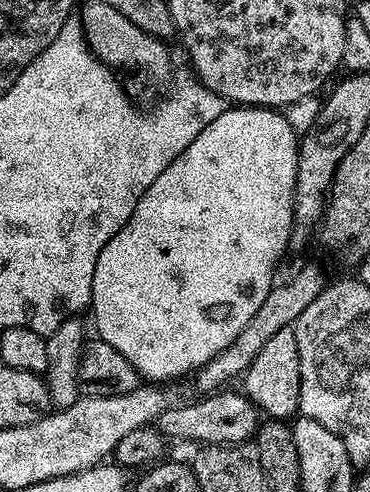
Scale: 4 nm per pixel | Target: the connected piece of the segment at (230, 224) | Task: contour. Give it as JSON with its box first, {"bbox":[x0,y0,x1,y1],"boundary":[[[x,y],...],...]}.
{"bbox":[90,105,300,385],"boundary":[[[232,105],[218,116],[215,121],[210,121],[162,173],[158,173],[158,181],[142,193],[134,213],[130,213],[130,221],[106,241],[102,253],[98,253],[98,265],[94,265],[94,281],[92,282],[92,302],[90,312],[96,318],[95,334],[101,339],[105,339],[134,369],[140,374],[141,380],[151,381],[160,385],[163,379],[180,379],[183,375],[191,376],[200,370],[206,361],[218,357],[222,349],[246,329],[246,321],[258,313],[262,301],[272,292],[274,280],[272,274],[276,271],[276,266],[280,263],[280,258],[284,255],[284,250],[289,250],[292,241],[292,201],[296,189],[296,178],[298,177],[298,153],[300,145],[298,133],[290,125],[287,114],[270,107],[250,107],[247,105]]]}

